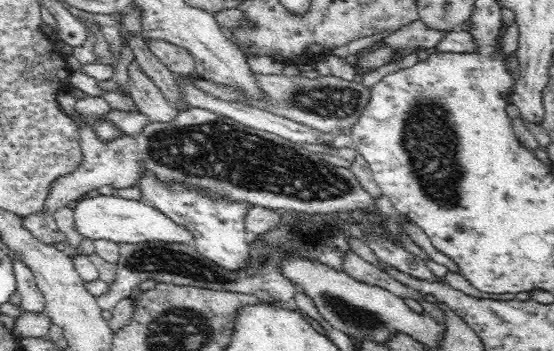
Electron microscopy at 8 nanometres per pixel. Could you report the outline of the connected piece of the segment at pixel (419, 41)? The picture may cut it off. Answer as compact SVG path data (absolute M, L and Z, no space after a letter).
M417 20L397 29L384 40L388 40L388 44L396 44L396 48L400 48L403 54L409 51L418 52L436 48L446 35L445 31L431 29L421 20Z

